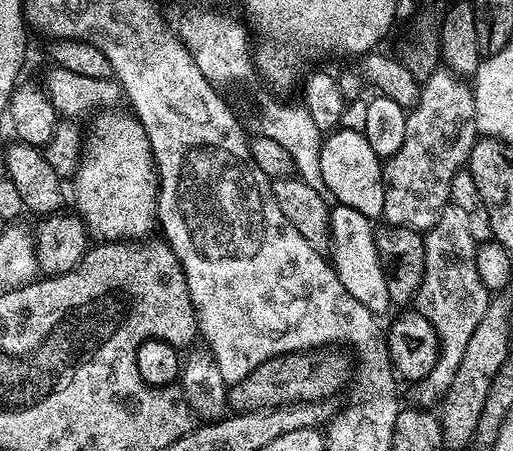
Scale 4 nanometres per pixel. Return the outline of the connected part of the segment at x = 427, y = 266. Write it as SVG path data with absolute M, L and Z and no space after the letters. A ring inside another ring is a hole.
M452 204L443 207L440 219L436 219L434 226L424 233L424 279L412 302L413 308L424 315L432 327L436 327L436 335L440 339L436 367L432 367L425 379L416 385L418 397L422 400L419 402L423 406L433 406L433 401L434 404L441 402L448 387L452 387L456 367L460 367L460 359L464 359L464 350L472 340L472 331L476 331L476 323L484 319L484 311L488 311L492 293L484 287L480 271L476 271L477 254L478 245L468 228L467 213Z

